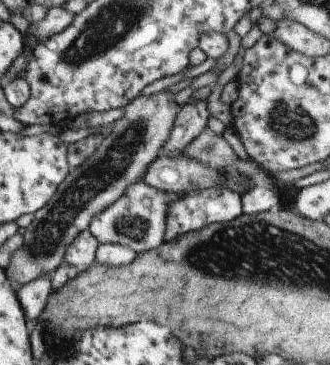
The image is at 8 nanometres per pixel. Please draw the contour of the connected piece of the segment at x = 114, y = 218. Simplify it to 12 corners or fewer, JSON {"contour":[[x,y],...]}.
{"contour":[[144,182],[89,221],[98,244],[160,248],[167,206],[189,192]]}

